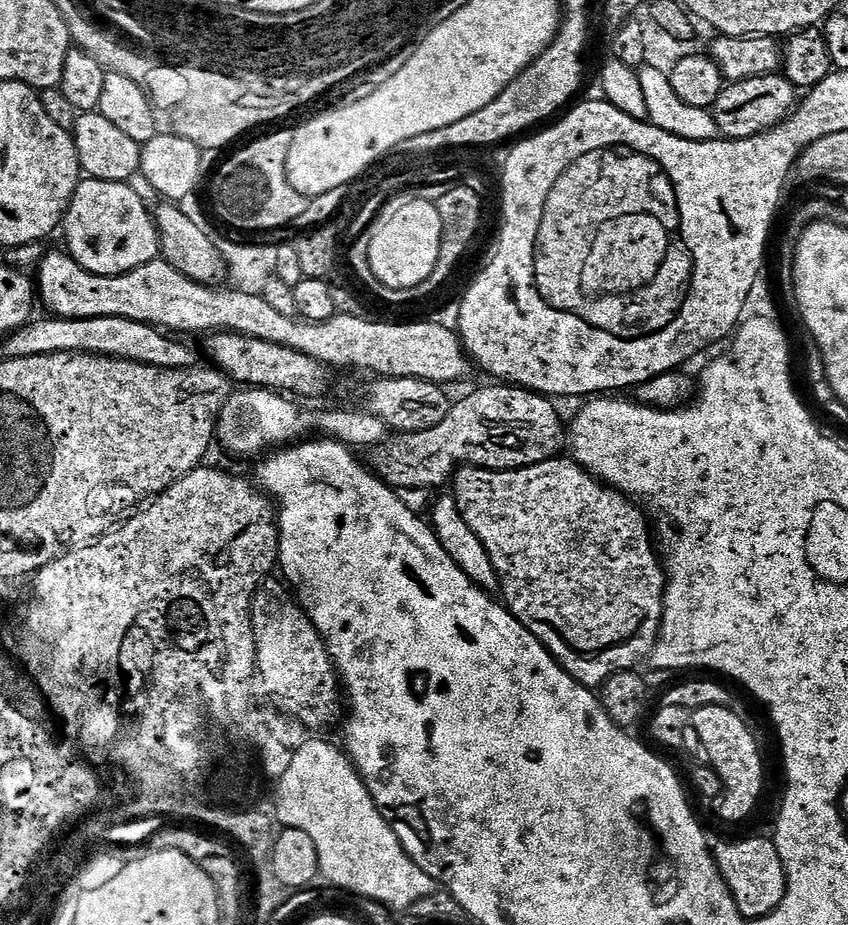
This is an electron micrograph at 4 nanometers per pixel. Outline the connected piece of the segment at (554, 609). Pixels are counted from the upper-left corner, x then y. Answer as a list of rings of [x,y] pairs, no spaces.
[[[553,458],[529,468],[515,468],[509,472],[491,472],[489,468],[464,466],[455,473],[451,488],[457,510],[466,526],[470,526],[470,530],[480,539],[490,558],[498,577],[498,592],[504,595],[503,603],[508,611],[522,627],[534,634],[534,638],[538,638],[538,642],[542,642],[542,646],[556,659],[556,663],[562,665],[579,684],[600,686],[616,672],[631,669],[632,663],[643,652],[645,655],[649,651],[650,642],[655,641],[658,635],[656,623],[664,611],[666,572],[661,561],[660,564],[656,561],[656,552],[648,541],[648,524],[640,517],[639,510],[635,508],[637,505],[629,497],[605,486],[571,458]]]

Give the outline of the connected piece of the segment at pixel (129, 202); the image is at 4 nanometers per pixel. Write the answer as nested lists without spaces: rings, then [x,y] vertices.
[[[81,179],[62,221],[66,251],[99,276],[121,276],[161,255],[160,236],[149,205],[118,181]]]

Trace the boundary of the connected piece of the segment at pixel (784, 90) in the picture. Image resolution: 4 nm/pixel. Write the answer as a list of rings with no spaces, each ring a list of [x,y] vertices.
[[[784,74],[731,81],[711,109],[717,133],[729,140],[745,140],[778,126],[798,103],[798,89]]]

